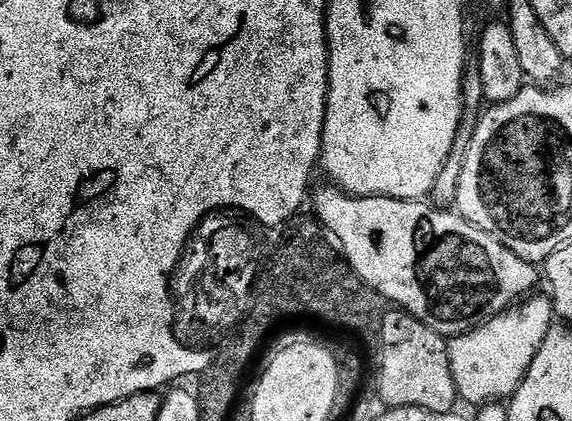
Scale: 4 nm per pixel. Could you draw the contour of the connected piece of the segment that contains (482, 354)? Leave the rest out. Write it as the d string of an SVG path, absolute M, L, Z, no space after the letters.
M546 293L538 294L509 307L503 314L488 318L467 333L456 334L450 339L447 351L453 368L453 380L464 403L507 400L522 384L553 325L550 297Z

